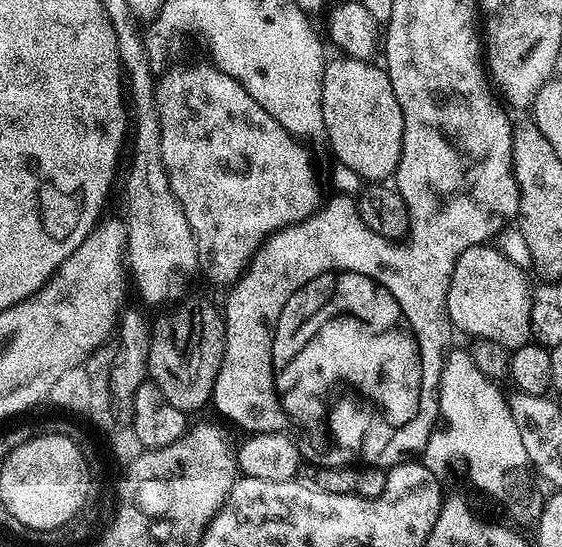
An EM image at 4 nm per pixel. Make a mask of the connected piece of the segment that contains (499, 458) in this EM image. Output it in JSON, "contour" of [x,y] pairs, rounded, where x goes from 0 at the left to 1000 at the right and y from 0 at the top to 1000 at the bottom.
{"contour":[[[833,638],[795,644],[790,673],[783,684],[783,757],[786,771],[770,788],[758,806],[751,826],[751,845],[765,865],[788,870],[804,839],[820,839],[833,852],[833,876],[854,898],[863,898],[875,912],[884,912],[893,925],[904,932],[904,941],[913,949],[909,954],[952,958],[959,949],[968,916],[970,899],[954,892],[948,863],[943,859],[941,839],[936,832],[934,815],[929,814],[927,793],[922,788],[922,775],[915,770],[909,755],[909,739],[888,715],[877,695],[861,687],[851,675]]]}

